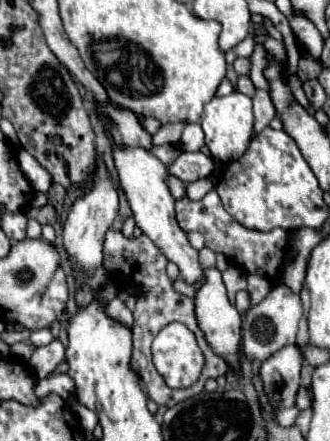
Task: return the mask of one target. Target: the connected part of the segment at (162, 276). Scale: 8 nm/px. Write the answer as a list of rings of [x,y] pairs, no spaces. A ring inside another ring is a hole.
[[[109,230],[107,236],[105,236],[105,244],[103,244],[103,266],[105,266],[105,270],[109,274],[113,274],[117,280],[123,282],[123,290],[129,296],[135,296],[137,298],[137,304],[135,304],[135,310],[133,310],[135,324],[131,328],[131,332],[133,332],[131,368],[143,380],[145,392],[147,392],[147,396],[151,400],[155,400],[159,406],[175,406],[175,404],[179,404],[179,402],[183,402],[183,400],[187,400],[187,398],[197,396],[199,392],[203,392],[203,386],[205,386],[205,382],[209,378],[219,378],[219,376],[229,374],[227,362],[209,348],[209,342],[205,340],[205,334],[201,332],[201,328],[197,324],[197,318],[195,318],[195,300],[189,298],[189,296],[179,294],[173,288],[173,280],[167,276],[167,270],[165,270],[167,268],[165,254],[145,234],[141,234],[139,238],[125,238],[117,230]],[[171,322],[185,324],[197,336],[197,342],[199,342],[199,346],[201,346],[201,350],[205,354],[203,374],[197,380],[197,384],[193,384],[191,388],[181,388],[181,390],[169,388],[163,382],[163,378],[157,374],[157,370],[153,368],[153,362],[151,362],[151,342],[157,336],[157,332],[163,326],[171,324]]]

